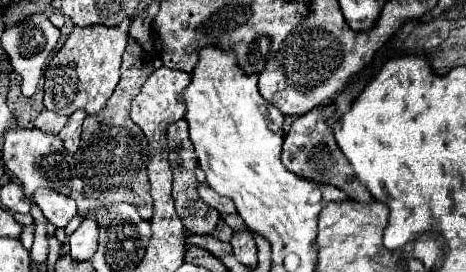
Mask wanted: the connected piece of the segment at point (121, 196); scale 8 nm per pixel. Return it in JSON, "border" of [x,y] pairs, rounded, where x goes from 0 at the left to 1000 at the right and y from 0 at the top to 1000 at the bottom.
{"border":[[[277,132],[273,176],[264,199],[264,235],[260,235],[260,294],[225,382],[225,397],[204,419],[187,426],[178,449],[178,493],[174,493],[174,529],[170,551],[161,559],[165,610],[174,618],[174,662],[178,662],[178,721],[212,735],[221,750],[238,743],[277,743],[285,750],[303,801],[320,809],[328,787],[328,735],[320,713],[320,654],[315,654],[315,507],[307,478],[290,456],[281,456],[277,434],[277,397],[281,368],[298,346],[303,316],[311,294],[328,272],[328,228],[324,206],[298,169],[290,140]]]}

